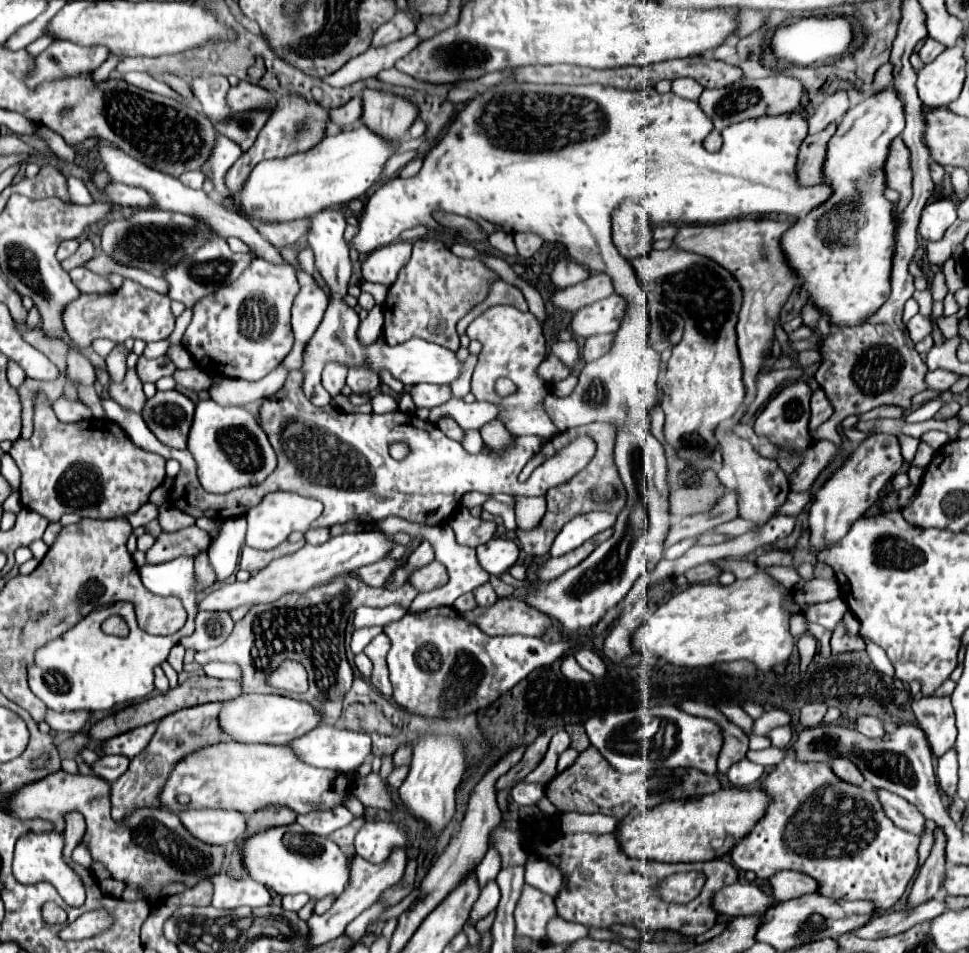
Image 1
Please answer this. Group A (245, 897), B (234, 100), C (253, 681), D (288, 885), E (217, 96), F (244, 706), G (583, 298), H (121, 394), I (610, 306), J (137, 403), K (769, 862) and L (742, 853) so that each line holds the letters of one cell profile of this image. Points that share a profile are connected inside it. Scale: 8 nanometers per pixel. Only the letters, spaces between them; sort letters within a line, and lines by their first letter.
A
B
C
D
E
F
G
H J
I
K L

